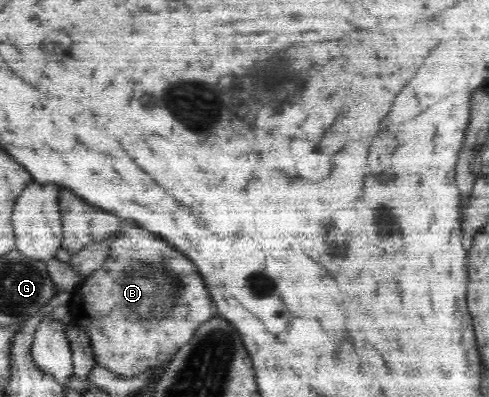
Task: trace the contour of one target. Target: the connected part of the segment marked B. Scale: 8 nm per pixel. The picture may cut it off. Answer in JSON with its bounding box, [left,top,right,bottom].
[68,220,211,377]

